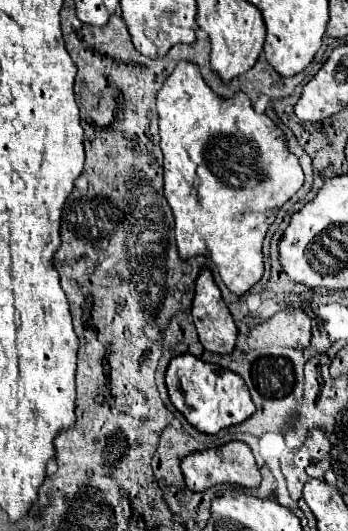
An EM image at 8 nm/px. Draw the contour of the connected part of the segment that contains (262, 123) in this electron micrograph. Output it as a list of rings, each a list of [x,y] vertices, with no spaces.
[[[182,61],[176,65],[176,69],[172,71],[172,75],[166,79],[166,83],[162,85],[162,89],[158,91],[158,115],[160,115],[160,147],[164,153],[164,193],[168,199],[168,205],[172,207],[174,213],[174,221],[176,221],[176,243],[178,243],[178,251],[182,259],[190,259],[194,255],[210,255],[210,259],[216,263],[222,281],[226,283],[226,287],[236,293],[242,295],[246,293],[252,285],[256,285],[264,273],[264,261],[262,261],[262,239],[270,227],[270,223],[276,219],[278,209],[302,187],[304,183],[304,173],[300,169],[298,157],[294,153],[290,153],[288,143],[286,143],[286,135],[280,131],[280,127],[266,115],[266,113],[256,113],[252,109],[250,97],[244,91],[238,91],[234,97],[224,99],[220,95],[216,95],[206,81],[200,75],[200,67],[196,63],[190,61]]]

